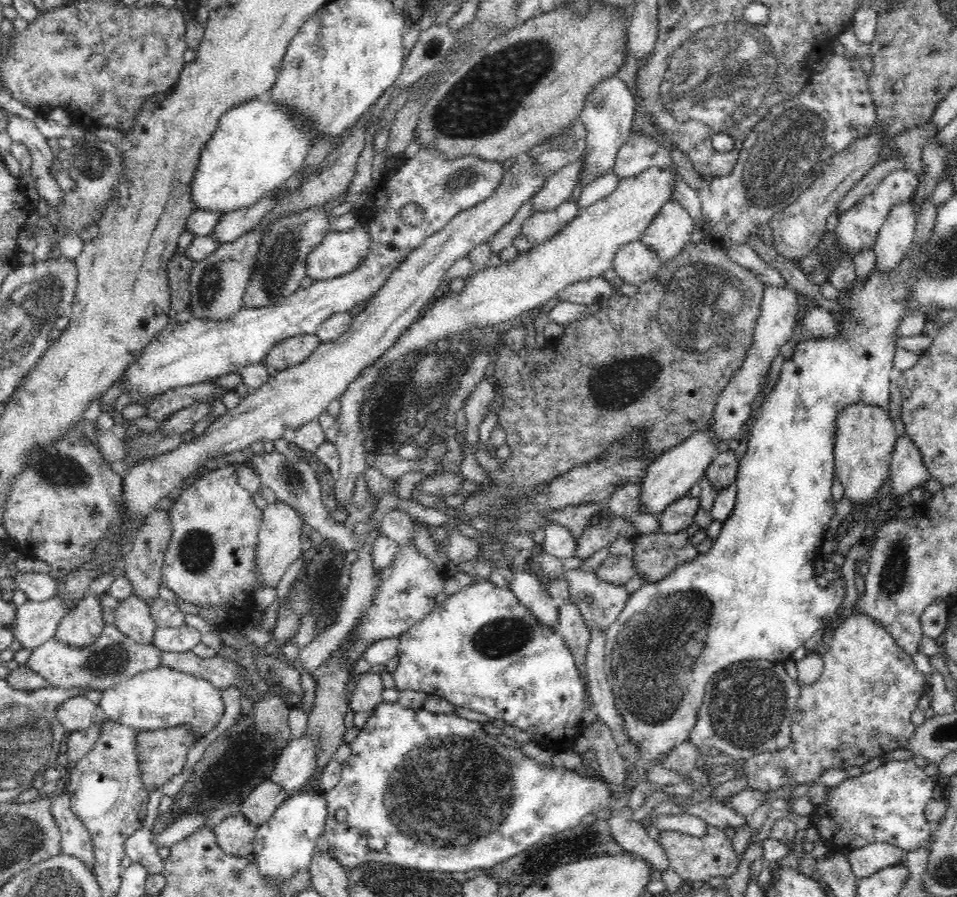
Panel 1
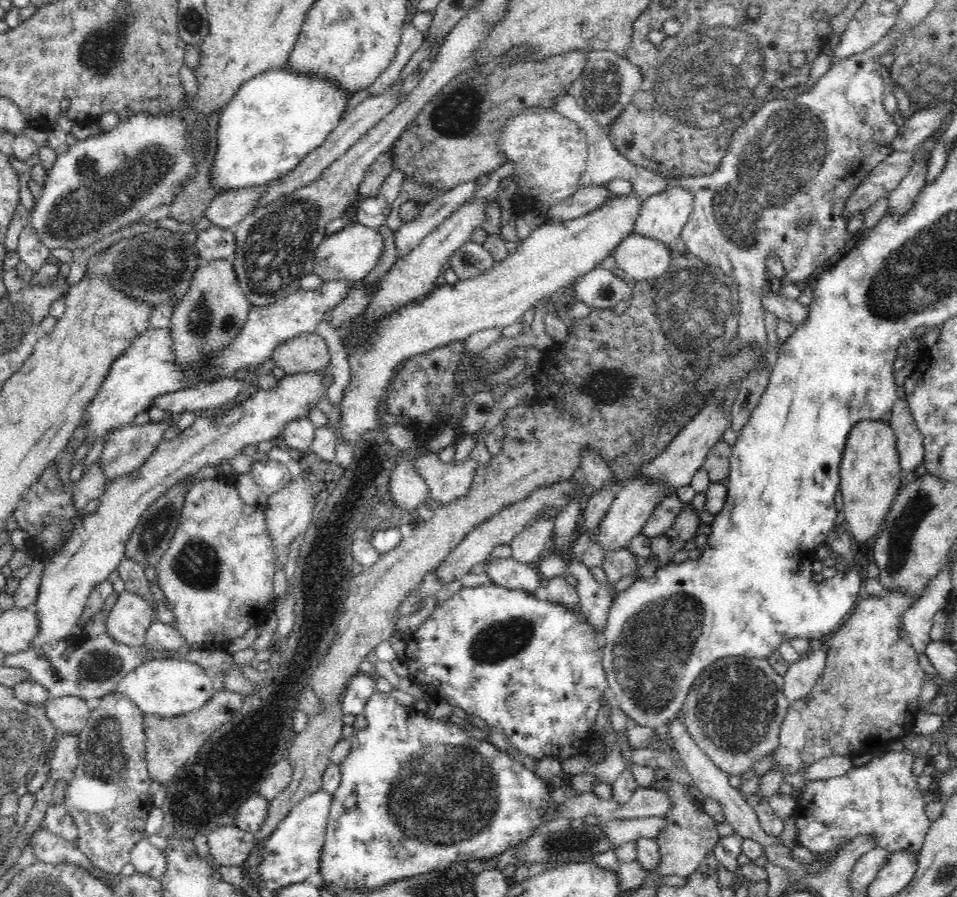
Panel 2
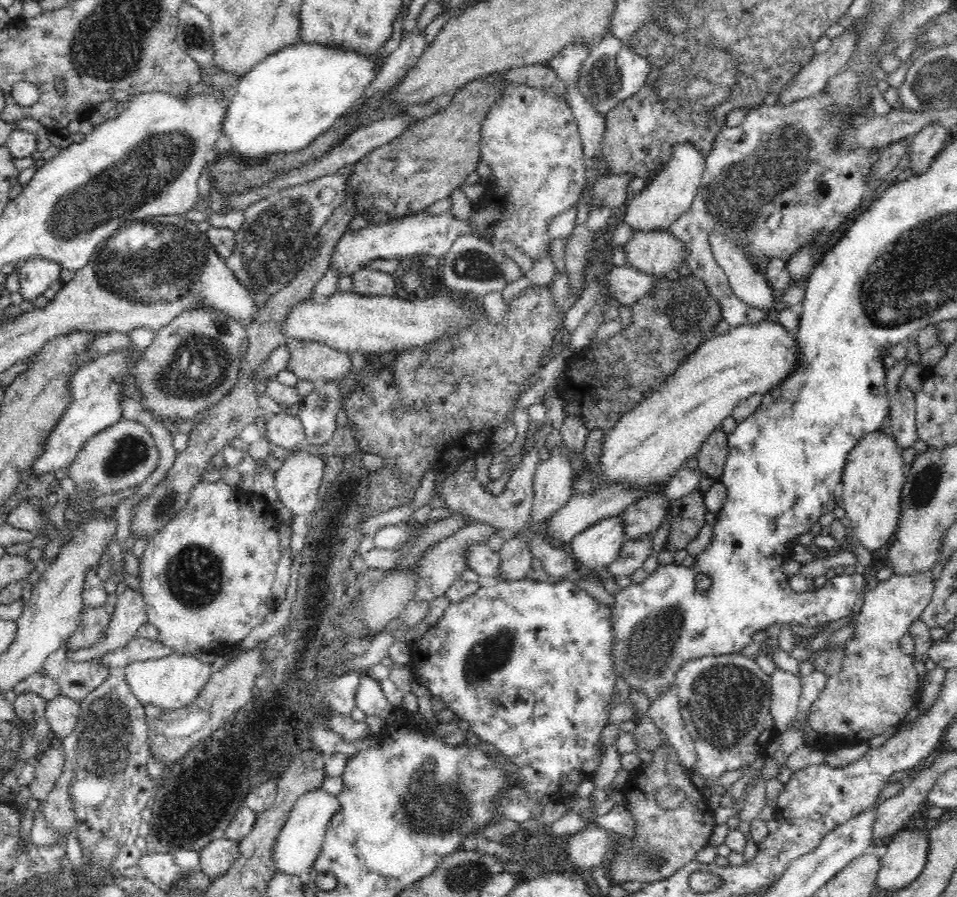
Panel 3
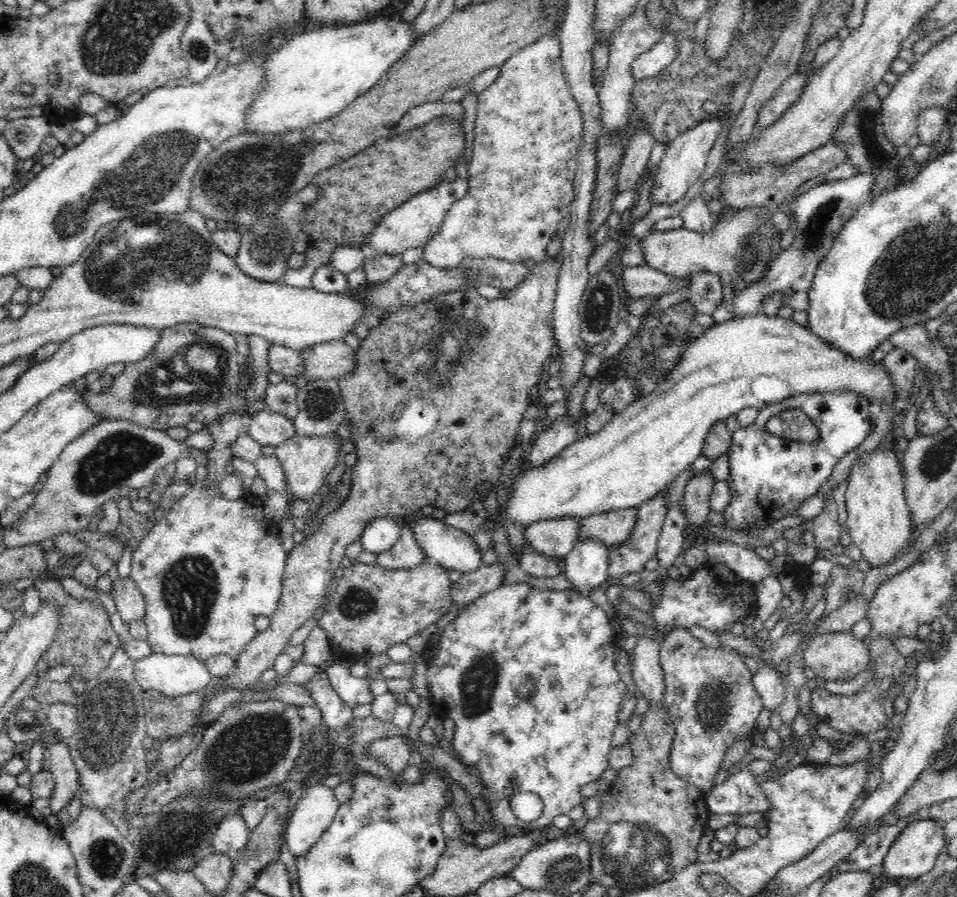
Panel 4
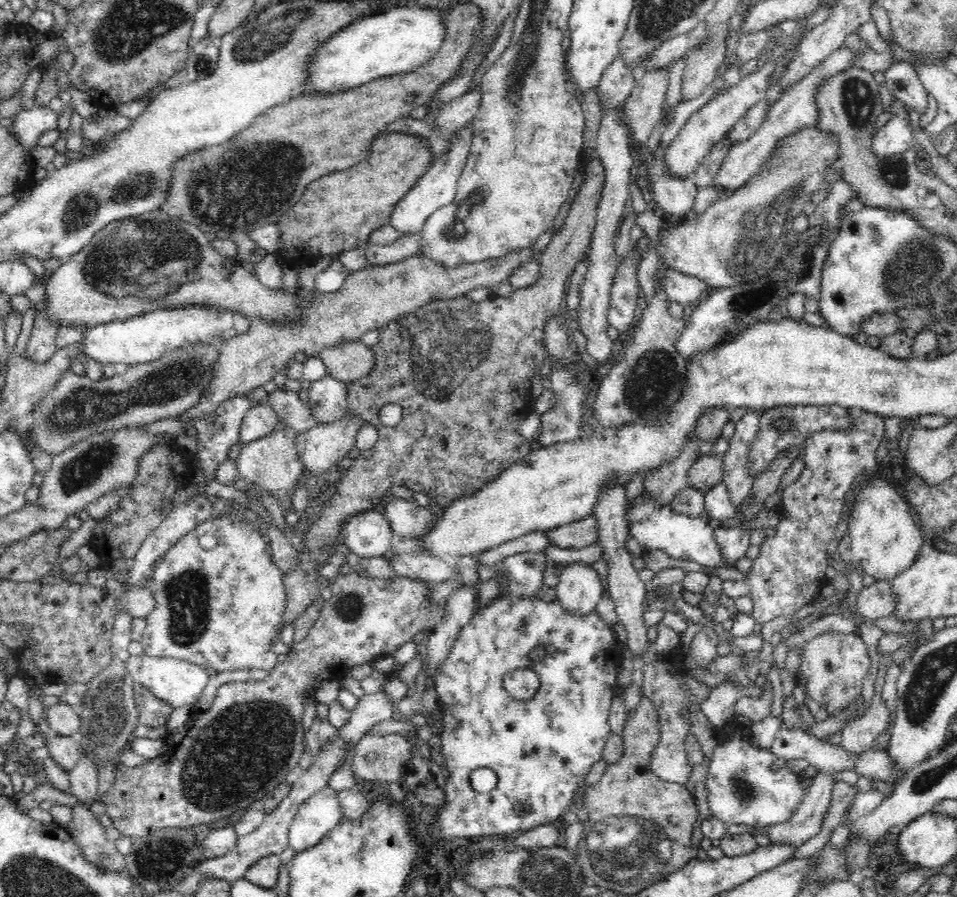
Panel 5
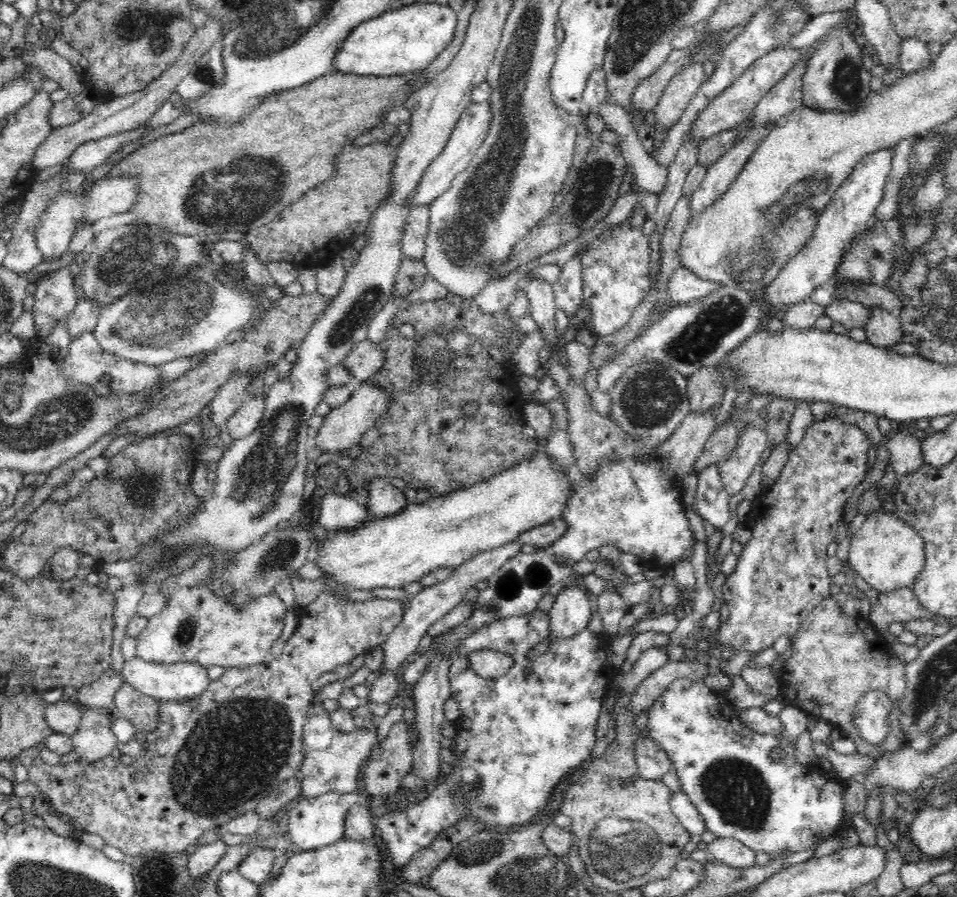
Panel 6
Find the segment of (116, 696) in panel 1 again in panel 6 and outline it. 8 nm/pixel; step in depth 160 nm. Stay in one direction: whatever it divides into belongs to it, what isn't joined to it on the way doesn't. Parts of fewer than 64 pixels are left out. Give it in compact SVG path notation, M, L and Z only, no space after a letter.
M132 658L124 662L121 672L125 682L138 692L158 701L186 701L202 694L212 682L207 668L194 662L158 663L147 662L142 658Z

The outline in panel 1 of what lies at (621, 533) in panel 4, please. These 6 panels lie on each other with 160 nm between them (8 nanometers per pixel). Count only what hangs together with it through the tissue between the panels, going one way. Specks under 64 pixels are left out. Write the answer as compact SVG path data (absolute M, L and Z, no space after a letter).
M686 494L675 500L659 515L659 530L664 533L675 533L686 529L693 523L694 515L700 508L699 498Z

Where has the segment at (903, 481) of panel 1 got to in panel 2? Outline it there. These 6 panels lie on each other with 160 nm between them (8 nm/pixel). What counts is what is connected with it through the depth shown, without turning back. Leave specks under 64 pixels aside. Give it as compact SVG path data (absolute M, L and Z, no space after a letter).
M898 399L889 414L889 425L897 438L898 458L904 472L912 472L924 462L923 436L910 413L906 399Z

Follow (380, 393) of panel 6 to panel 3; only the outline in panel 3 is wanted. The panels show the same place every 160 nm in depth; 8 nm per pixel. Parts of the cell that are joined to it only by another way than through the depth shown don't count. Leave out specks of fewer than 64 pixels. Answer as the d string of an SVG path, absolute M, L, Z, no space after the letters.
M293 449L275 474L279 501L293 515L310 515L320 506L319 490L324 476L320 455Z

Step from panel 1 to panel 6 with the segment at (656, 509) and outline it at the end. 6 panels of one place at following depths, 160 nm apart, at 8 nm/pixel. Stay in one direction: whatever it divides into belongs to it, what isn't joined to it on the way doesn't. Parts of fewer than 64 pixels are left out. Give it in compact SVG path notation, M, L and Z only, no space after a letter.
M576 586L564 588L556 595L556 601L549 611L552 638L546 638L546 644L573 638L584 631L592 616L590 601L592 595Z

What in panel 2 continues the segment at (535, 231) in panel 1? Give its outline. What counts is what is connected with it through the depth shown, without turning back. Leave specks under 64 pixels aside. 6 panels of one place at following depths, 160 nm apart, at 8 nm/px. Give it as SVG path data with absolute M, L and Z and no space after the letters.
M605 185L581 186L568 200L552 206L549 212L557 217L559 222L582 218L602 208L608 200L612 200L612 196L612 192Z

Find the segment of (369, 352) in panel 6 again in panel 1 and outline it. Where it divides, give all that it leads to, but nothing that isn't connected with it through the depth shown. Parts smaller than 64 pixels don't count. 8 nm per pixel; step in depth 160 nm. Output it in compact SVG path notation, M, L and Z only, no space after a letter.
M317 333L285 338L266 352L263 362L267 366L274 366L278 371L286 370L304 362L321 343Z

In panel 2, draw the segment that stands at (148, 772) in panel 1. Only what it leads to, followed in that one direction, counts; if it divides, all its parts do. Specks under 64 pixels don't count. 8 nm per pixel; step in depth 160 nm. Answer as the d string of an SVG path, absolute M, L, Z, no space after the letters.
M223 687L215 690L206 706L193 712L174 718L161 718L146 714L143 716L143 728L146 735L147 769L153 781L166 784L170 778L192 758L204 744L204 741L218 728L223 727L243 708L244 695Z

